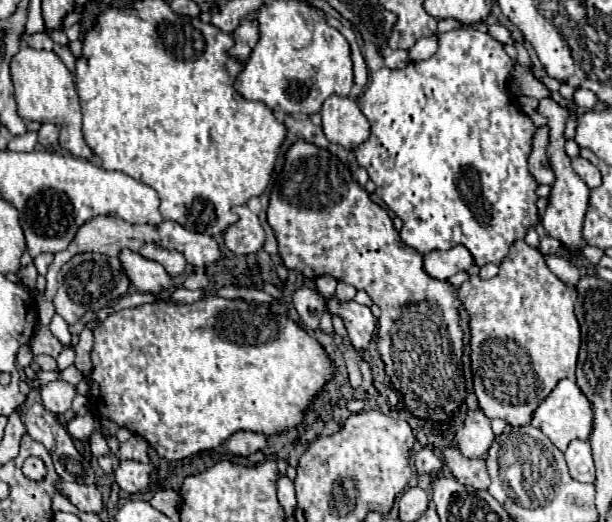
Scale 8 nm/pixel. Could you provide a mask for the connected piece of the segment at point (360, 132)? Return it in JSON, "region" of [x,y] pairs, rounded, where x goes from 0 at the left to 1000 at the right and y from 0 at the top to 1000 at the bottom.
{"region":[[[538,184],[525,207],[528,222],[528,253],[538,272],[554,276],[567,287],[580,287],[587,272],[603,264],[606,241],[593,215],[587,211],[583,195],[560,184]]]}

